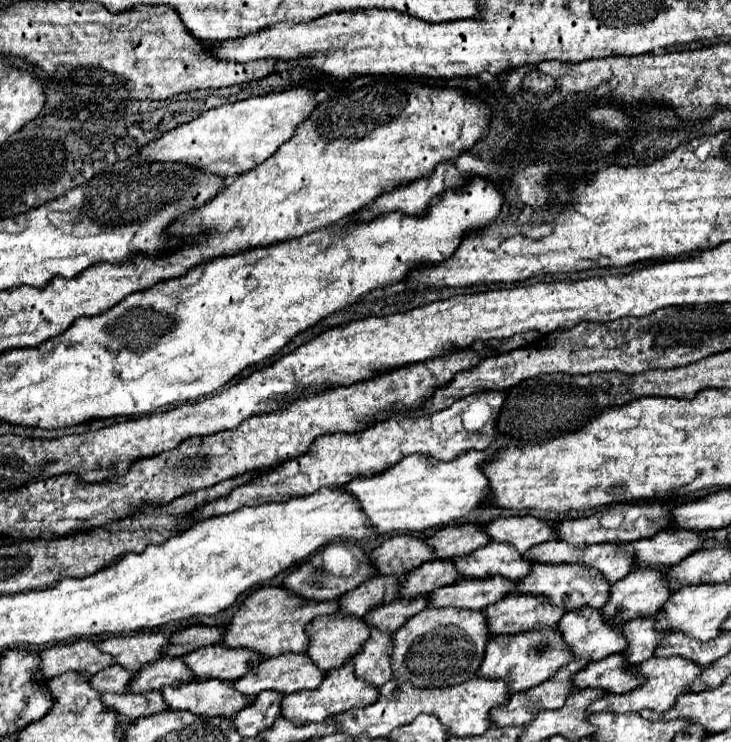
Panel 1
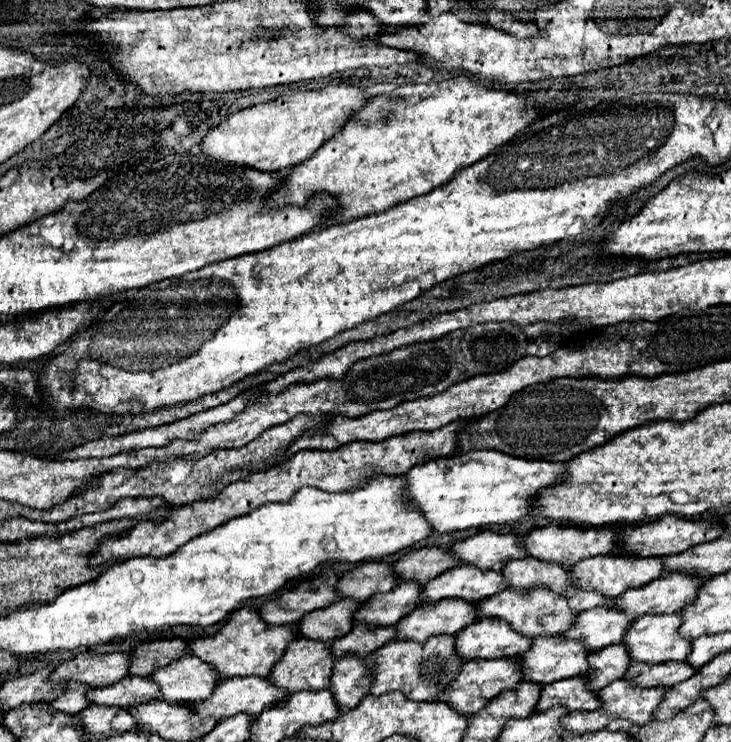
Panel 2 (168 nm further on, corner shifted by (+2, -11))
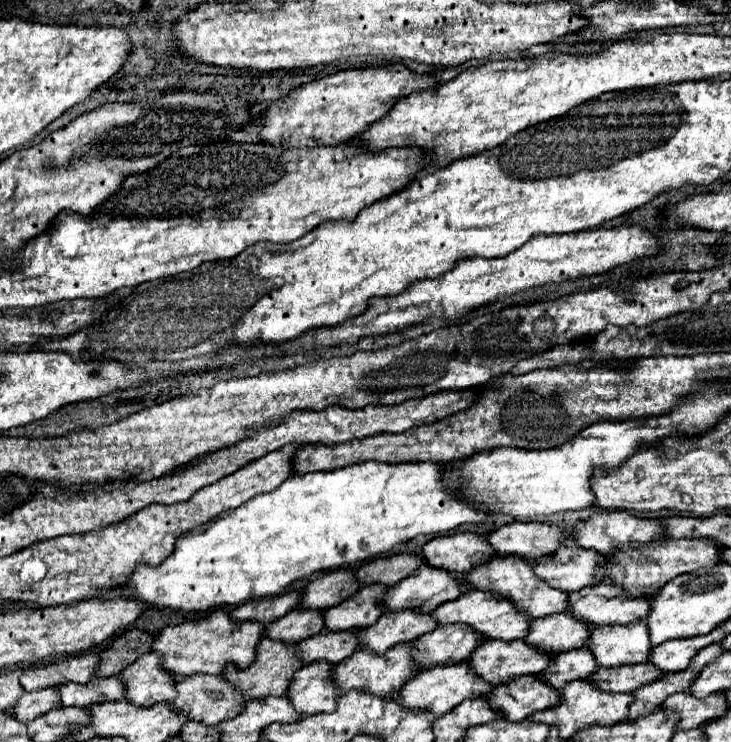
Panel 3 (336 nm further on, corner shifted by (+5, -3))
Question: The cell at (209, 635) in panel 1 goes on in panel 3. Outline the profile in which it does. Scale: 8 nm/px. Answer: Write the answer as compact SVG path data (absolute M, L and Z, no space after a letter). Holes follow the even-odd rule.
M128 630L104 650L104 664L100 664L100 676L118 676L124 668L136 662L140 656L152 650L154 634L146 630Z

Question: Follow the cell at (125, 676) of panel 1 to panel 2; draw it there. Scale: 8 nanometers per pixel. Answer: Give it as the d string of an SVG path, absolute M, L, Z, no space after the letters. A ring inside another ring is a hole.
M69 682L67 688L63 690L61 696L57 696L51 702L53 710L61 710L65 714L77 714L81 712L85 706L89 706L89 702L85 700L85 692L89 690L89 686L81 684L81 682Z

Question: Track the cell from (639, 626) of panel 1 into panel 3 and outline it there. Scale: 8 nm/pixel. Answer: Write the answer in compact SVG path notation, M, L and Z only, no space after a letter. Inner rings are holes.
M588 648L560 652L554 660L556 660L556 664L540 676L544 676L544 680L548 680L554 688L560 688L560 690L572 680L592 676L598 668L598 662L596 662L594 654L588 652Z

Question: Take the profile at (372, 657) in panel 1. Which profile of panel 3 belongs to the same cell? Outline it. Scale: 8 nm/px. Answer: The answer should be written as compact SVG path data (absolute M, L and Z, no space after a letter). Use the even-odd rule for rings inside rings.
M320 660L302 666L294 674L294 680L286 694L300 714L308 716L318 712L332 712L336 708L340 688L334 684L332 668L334 664Z

